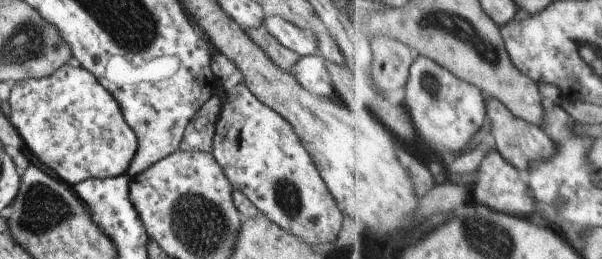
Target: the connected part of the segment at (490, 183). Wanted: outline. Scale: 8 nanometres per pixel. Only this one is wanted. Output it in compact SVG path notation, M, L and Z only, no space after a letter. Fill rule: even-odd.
M498 149L491 150L476 170L476 180L471 187L471 195L475 203L487 208L496 209L497 212L508 213L509 216L529 215L535 212L534 197L528 187L528 179L521 169L516 168Z

